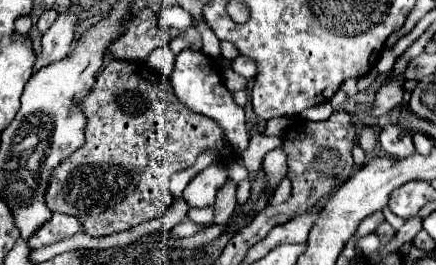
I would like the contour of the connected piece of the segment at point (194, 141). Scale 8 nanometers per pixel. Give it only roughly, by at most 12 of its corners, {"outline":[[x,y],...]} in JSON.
{"outline":[[110,61],[80,101],[86,145],[50,211],[104,237],[172,205],[200,153],[236,157],[148,61]]}

